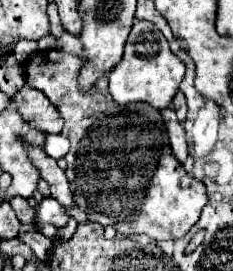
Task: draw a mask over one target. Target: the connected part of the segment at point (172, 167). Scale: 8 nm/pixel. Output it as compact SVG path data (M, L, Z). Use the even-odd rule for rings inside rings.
M39 50L37 54L41 56L33 56L23 66L25 82L31 88L41 90L65 120L61 134L71 140L71 150L65 156L65 174L73 186L77 206L87 212L89 220L99 222L101 226L113 226L121 236L147 234L153 240L183 238L199 220L201 210L207 204L207 192L205 186L189 176L181 162L173 156L161 112L143 102L131 102L125 106L113 102L107 90L107 76L99 78L89 92L81 92L77 82L77 74L85 64L81 56L71 56L61 50Z

